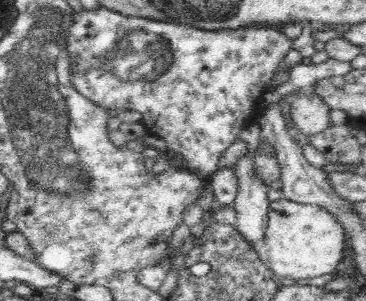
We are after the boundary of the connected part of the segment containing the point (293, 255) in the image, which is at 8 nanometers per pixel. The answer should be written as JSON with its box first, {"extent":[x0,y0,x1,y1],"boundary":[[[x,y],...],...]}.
{"extent":[257,198,346,279],"boundary":[[[281,198],[269,203],[268,226],[257,250],[263,263],[279,277],[309,279],[336,272],[346,239],[343,226],[332,213],[316,205]]]}

